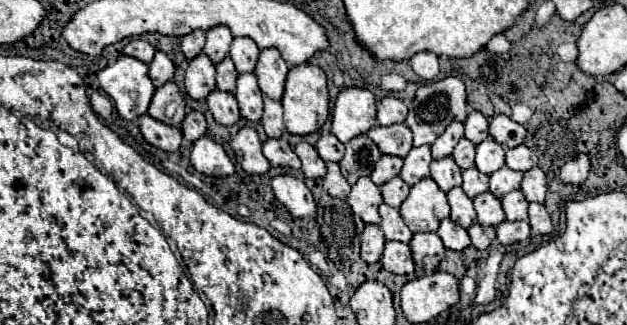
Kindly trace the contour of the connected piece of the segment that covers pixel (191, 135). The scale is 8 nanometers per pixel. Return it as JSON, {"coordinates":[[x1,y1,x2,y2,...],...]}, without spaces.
{"coordinates":[[188,112,184,122,182,122,182,136,190,142,196,142,198,138,206,136,206,120,204,120,204,114,200,112]]}

